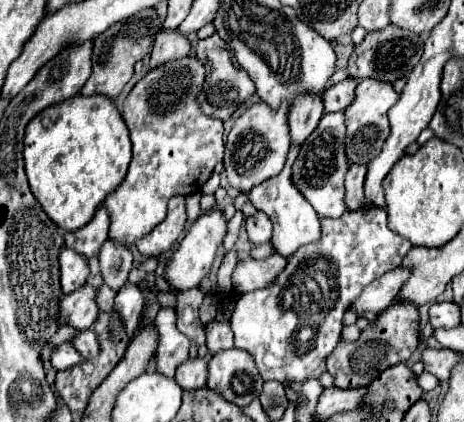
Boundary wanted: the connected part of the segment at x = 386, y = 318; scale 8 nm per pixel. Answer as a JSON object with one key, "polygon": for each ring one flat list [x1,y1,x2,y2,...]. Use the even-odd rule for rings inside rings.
{"polygon":[[389,306,385,308,367,330,361,332,357,342,339,340,333,354,327,358,327,372,335,378,337,388,369,386,385,368,407,362,419,346,419,310,413,306]]}

